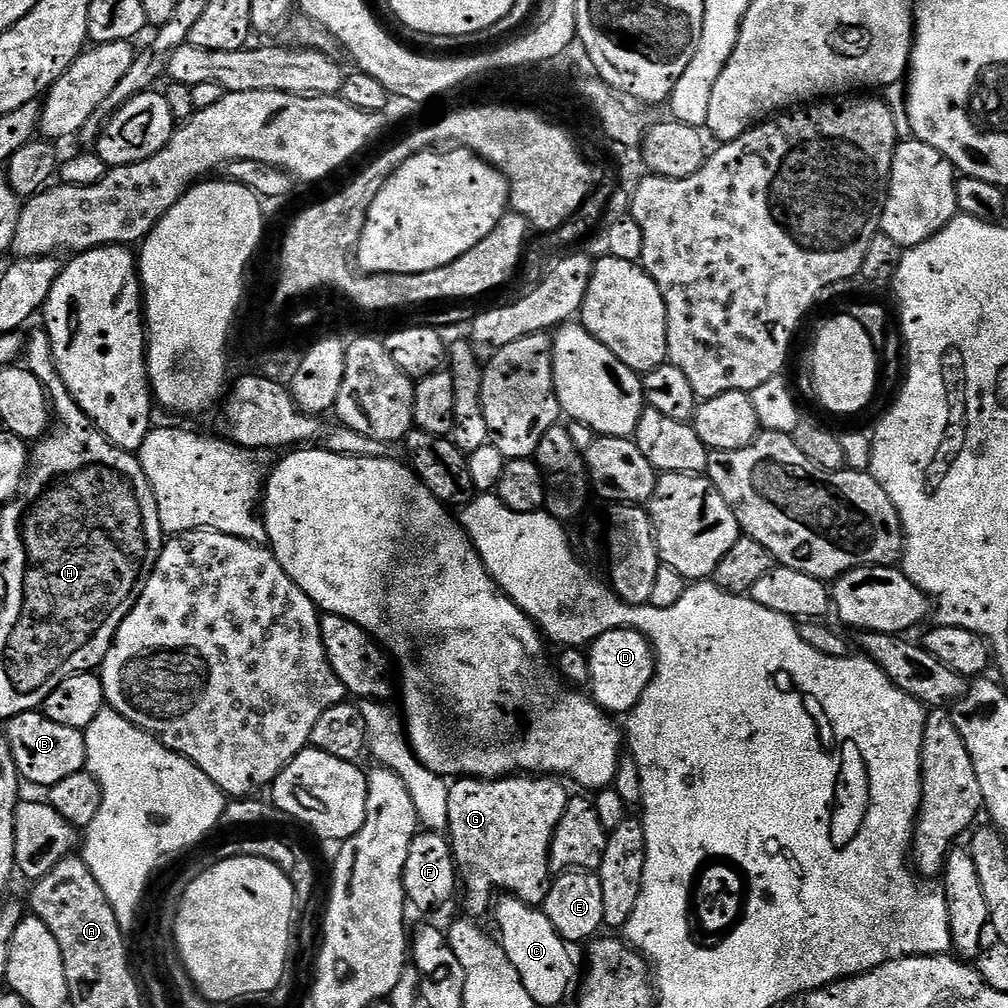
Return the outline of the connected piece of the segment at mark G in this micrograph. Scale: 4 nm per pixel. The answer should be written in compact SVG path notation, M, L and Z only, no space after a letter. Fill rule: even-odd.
M517 774L515 776L502 776L498 780L477 780L475 778L456 778L451 781L449 790L449 824L447 835L450 837L452 846L452 857L456 860L456 870L459 883L462 885L462 896L464 892L464 908L469 917L480 918L484 911L491 909L494 897L497 893L517 896L522 902L533 906L543 905L548 886L550 883L550 869L548 866L548 855L550 854L550 842L554 838L554 830L558 822L562 822L562 814L568 808L570 792L563 788L559 779L539 774Z

